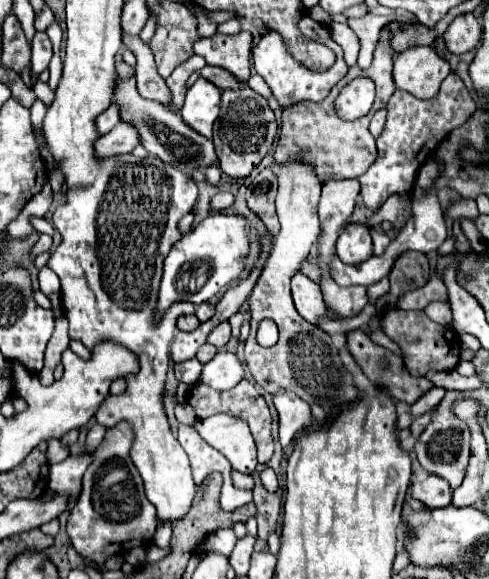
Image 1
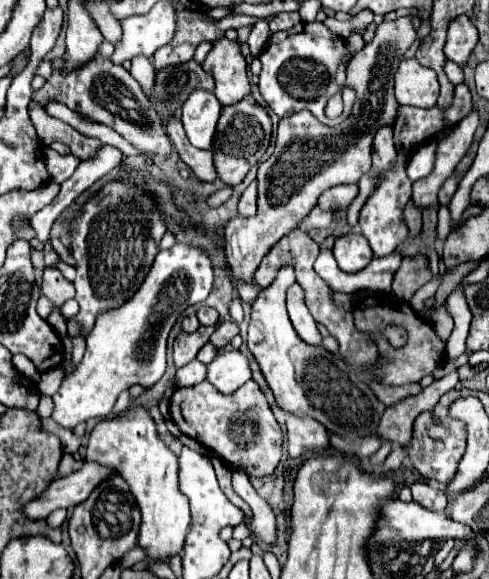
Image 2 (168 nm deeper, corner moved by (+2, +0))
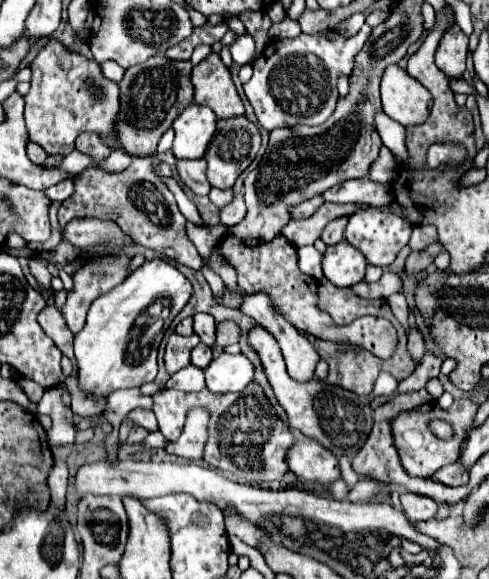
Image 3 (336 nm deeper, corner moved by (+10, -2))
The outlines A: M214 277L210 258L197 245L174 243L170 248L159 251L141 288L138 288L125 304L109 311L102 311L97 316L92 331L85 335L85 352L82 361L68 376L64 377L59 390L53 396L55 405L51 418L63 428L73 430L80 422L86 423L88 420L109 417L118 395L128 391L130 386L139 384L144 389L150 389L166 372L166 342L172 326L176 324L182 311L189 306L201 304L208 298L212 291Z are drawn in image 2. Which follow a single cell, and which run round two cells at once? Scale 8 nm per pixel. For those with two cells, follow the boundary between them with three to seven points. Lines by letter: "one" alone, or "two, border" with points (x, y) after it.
A: one

